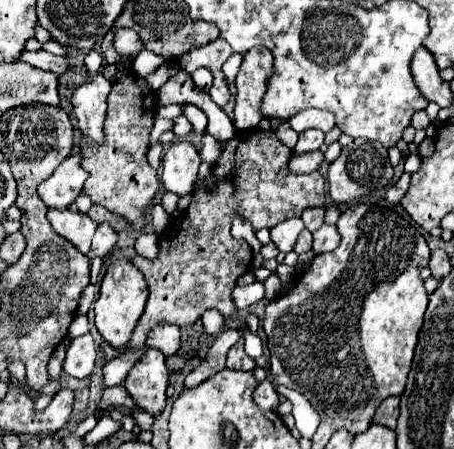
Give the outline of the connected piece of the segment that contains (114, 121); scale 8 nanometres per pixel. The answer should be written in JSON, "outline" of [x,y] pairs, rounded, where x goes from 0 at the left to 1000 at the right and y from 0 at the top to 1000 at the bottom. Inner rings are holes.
{"outline":[[[273,163],[238,212],[238,256],[229,269],[233,318],[220,327],[189,327],[189,305],[181,305],[181,372],[198,385],[185,408],[185,430],[203,439],[203,452],[233,461],[238,470],[273,483],[295,510],[322,510],[322,474],[339,457],[352,403],[344,381],[326,367],[326,301],[335,287],[344,252],[339,207],[326,198],[322,180],[300,163]]]}

